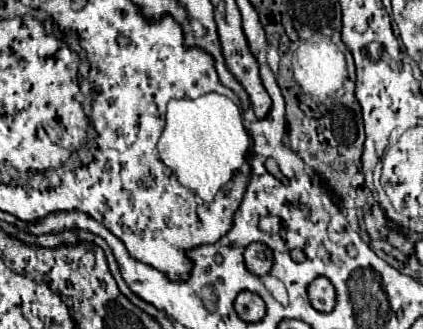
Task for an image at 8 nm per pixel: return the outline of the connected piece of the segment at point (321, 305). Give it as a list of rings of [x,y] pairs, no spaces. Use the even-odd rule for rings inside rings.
[[[319,276],[309,284],[309,300],[311,306],[319,312],[331,312],[335,308],[335,288],[333,284]]]

